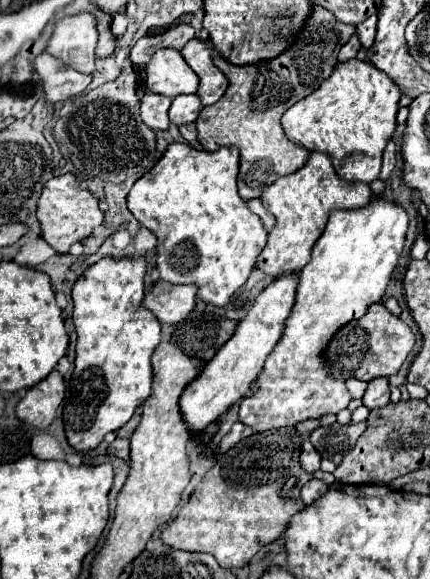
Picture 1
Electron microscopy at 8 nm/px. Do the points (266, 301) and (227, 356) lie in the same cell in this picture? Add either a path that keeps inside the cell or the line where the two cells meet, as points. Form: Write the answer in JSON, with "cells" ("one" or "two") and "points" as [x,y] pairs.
{"cells":"one","points":[[231,357]]}

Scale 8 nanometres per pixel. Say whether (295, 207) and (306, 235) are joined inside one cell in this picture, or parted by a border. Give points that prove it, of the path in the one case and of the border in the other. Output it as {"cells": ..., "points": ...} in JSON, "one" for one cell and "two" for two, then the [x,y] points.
{"cells":"one","points":[[305,218]]}

